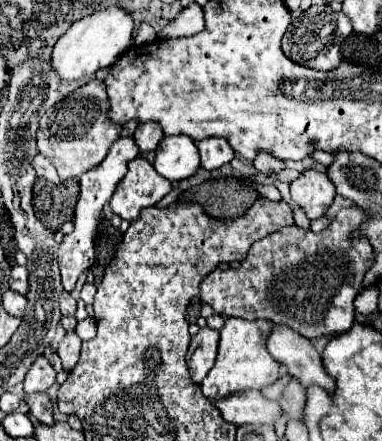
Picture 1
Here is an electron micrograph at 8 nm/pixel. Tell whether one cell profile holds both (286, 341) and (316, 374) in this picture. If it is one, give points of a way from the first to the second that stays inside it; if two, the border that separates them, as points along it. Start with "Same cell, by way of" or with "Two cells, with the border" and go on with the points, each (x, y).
Same cell, by way of (302, 355)

